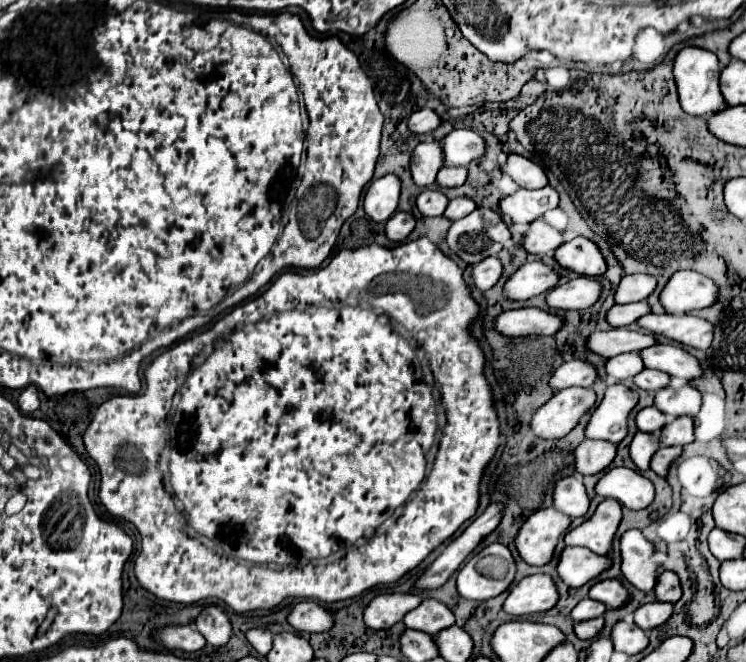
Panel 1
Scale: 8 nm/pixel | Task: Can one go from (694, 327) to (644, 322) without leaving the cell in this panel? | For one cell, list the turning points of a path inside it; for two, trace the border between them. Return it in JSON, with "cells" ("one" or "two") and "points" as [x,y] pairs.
{"cells":"one","points":[[669,323]]}

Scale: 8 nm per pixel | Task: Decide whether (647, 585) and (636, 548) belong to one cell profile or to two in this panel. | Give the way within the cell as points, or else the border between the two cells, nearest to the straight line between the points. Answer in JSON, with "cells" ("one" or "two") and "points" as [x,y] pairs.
{"cells":"one","points":[[646,564]]}

